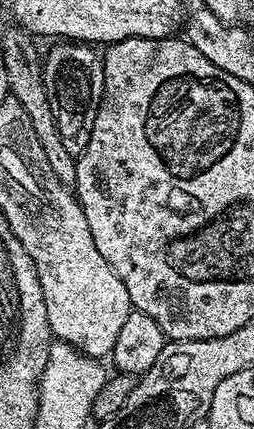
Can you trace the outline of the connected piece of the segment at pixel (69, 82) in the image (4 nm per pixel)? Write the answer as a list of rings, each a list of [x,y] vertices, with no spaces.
[[[60,40],[51,50],[47,57],[42,58],[43,86],[49,95],[49,107],[53,107],[53,119],[57,119],[57,131],[61,133],[61,139],[67,150],[73,154],[85,151],[85,143],[89,143],[89,135],[93,131],[93,119],[99,110],[99,104],[103,98],[103,59],[97,52],[94,53],[92,46],[78,41]]]

